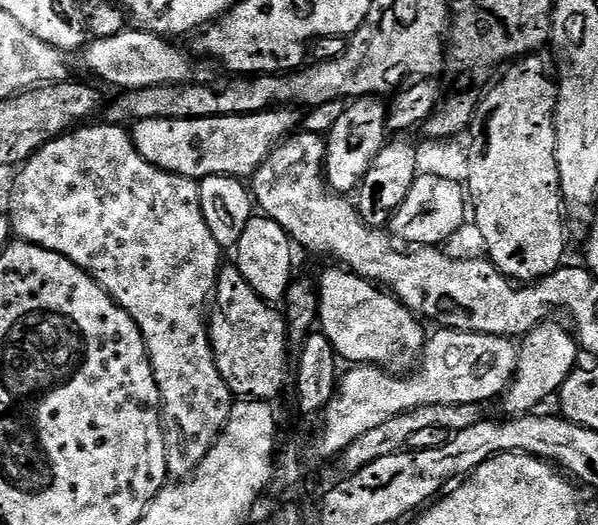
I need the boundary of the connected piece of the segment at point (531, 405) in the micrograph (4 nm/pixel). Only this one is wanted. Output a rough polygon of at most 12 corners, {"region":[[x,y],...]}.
{"region":[[556,320],[518,346],[504,414],[531,414],[577,369],[578,343]]}

